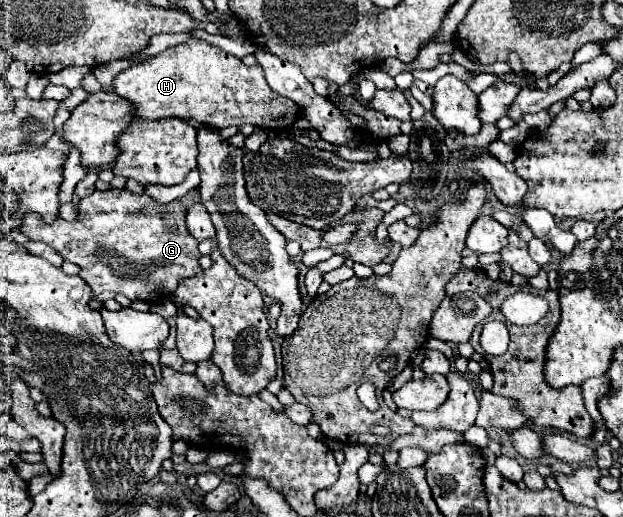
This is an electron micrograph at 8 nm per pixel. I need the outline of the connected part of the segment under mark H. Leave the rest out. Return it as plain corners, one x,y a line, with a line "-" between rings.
187,40
179,46
167,48
161,54
149,58
143,64
135,64
113,78
113,92
133,104
133,114
141,120
161,120
161,118
181,118
189,120
195,118
199,124
205,126
245,126
253,124
259,128
273,128
273,130
289,130
293,128
295,118
299,116
299,106
289,98
279,96
273,92
263,78
261,66
245,66
239,58
225,54
221,48
207,44
205,40

